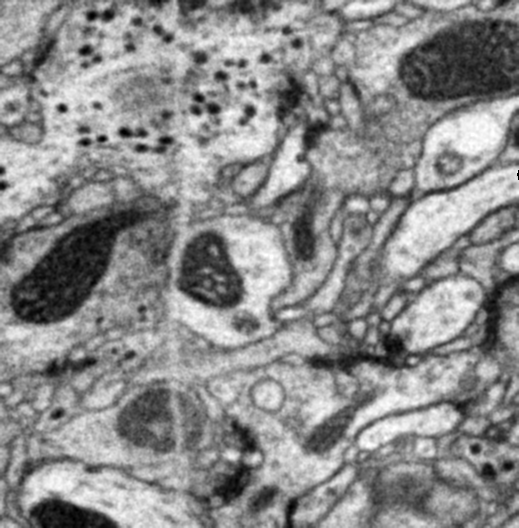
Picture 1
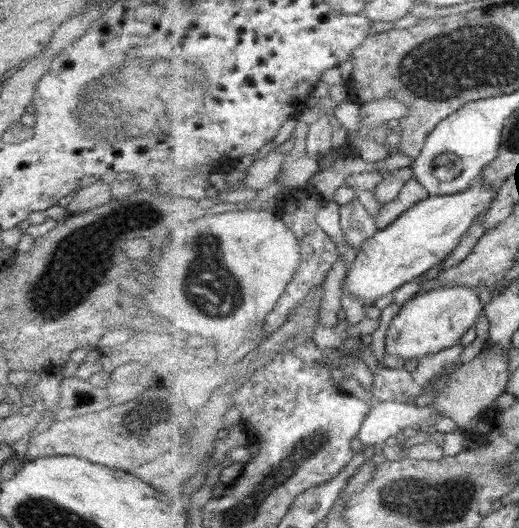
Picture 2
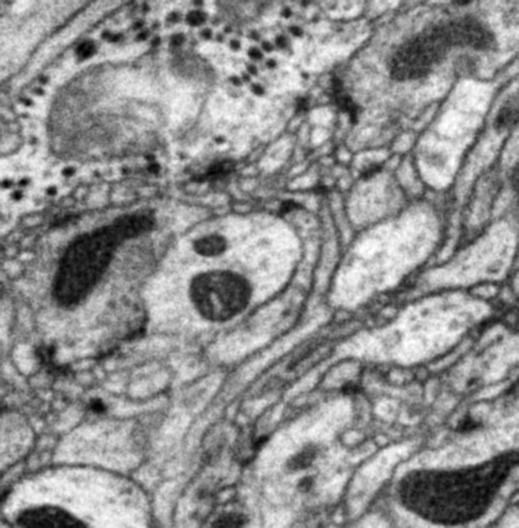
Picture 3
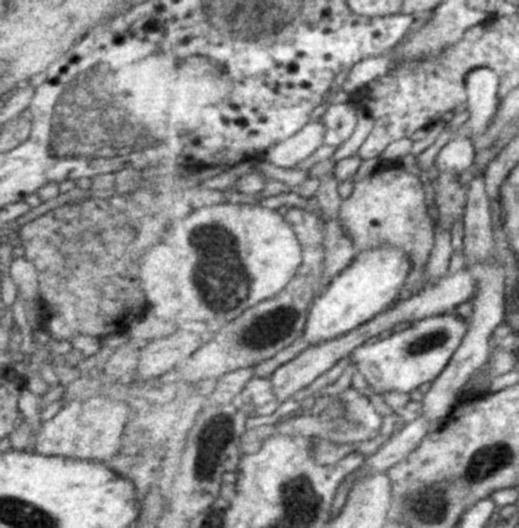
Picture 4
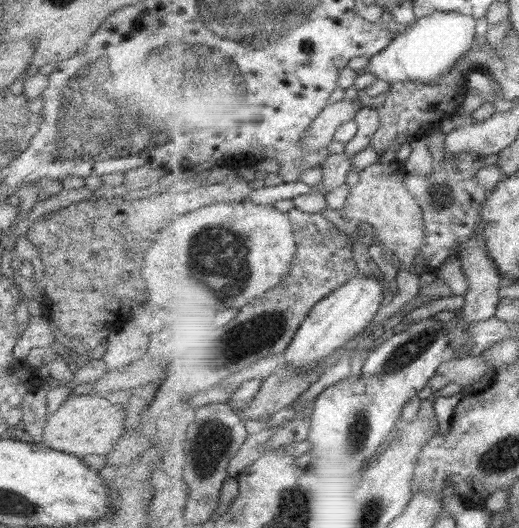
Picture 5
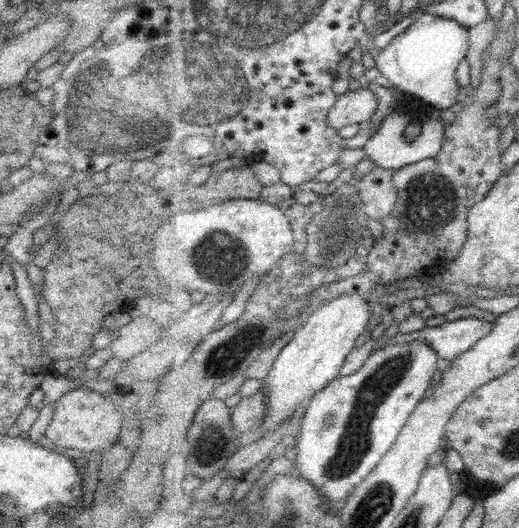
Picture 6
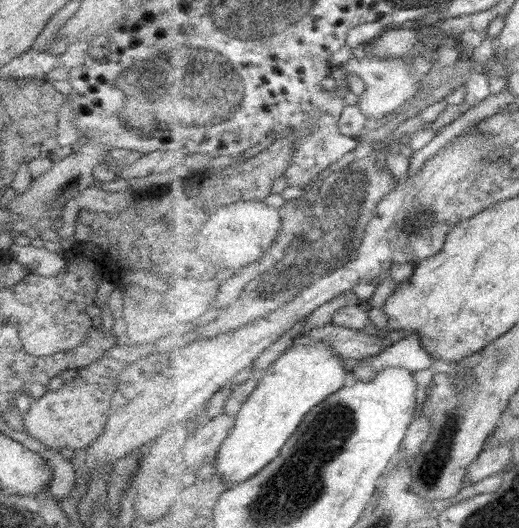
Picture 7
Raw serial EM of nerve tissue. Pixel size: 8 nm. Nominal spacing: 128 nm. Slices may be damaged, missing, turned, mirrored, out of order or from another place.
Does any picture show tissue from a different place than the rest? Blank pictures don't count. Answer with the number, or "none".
none

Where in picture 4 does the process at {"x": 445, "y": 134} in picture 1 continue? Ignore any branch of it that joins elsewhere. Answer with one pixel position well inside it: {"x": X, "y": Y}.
{"x": 483, "y": 84}

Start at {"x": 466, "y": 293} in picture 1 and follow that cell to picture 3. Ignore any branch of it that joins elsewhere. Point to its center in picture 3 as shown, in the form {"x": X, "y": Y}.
{"x": 426, "y": 330}

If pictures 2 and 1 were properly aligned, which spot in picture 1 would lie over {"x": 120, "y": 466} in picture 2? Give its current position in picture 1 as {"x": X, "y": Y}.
{"x": 123, "y": 464}

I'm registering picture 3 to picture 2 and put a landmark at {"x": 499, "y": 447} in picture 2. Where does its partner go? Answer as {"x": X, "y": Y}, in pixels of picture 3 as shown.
{"x": 514, "y": 436}

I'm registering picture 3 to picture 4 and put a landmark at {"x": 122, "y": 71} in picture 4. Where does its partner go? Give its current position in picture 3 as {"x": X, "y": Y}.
{"x": 113, "y": 72}

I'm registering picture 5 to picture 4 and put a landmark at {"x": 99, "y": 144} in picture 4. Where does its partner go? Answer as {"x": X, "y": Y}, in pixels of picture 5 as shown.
{"x": 103, "y": 144}

